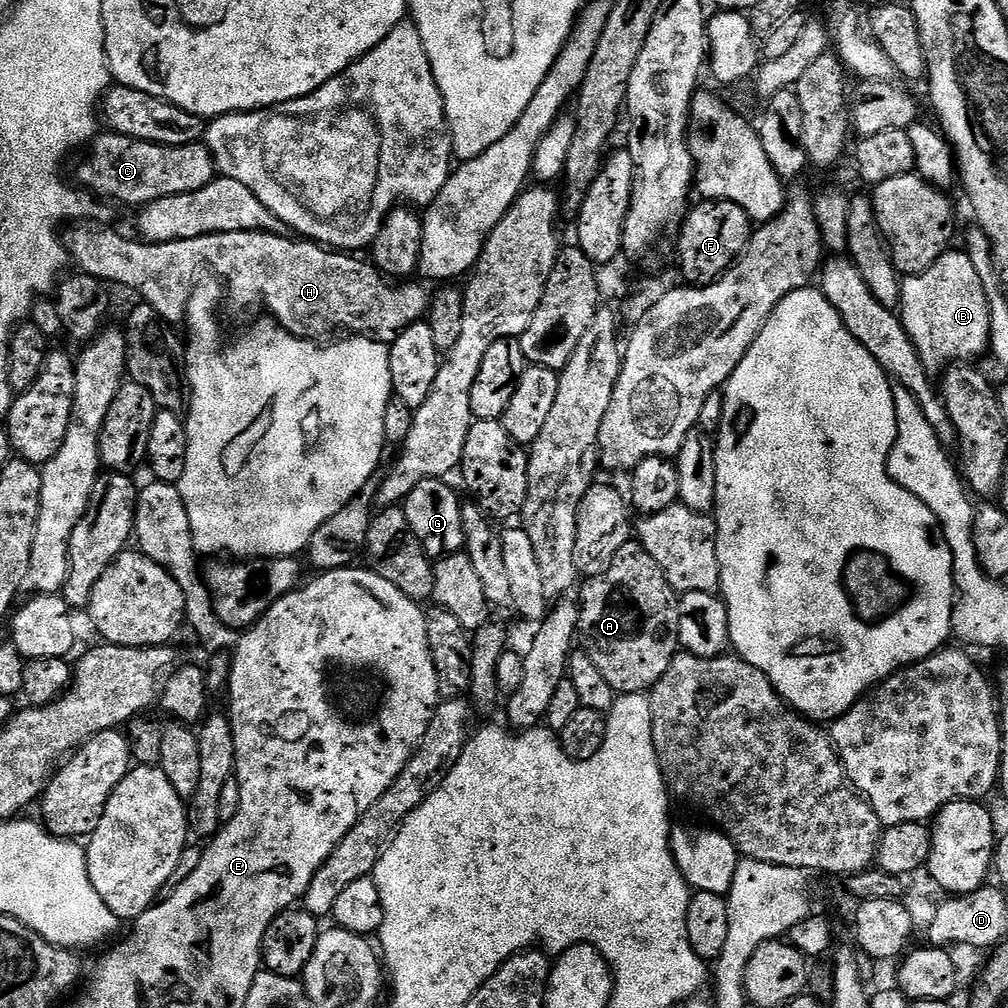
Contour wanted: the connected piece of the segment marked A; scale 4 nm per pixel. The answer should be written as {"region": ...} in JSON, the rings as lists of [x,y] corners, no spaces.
{"region":[[[630,542],[614,554],[610,566],[602,574],[589,576],[579,589],[580,605],[579,639],[584,639],[583,651],[590,654],[594,666],[602,670],[602,678],[618,694],[625,692],[647,693],[670,670],[670,662],[681,651],[678,622],[680,621],[680,596],[670,586],[662,566],[650,558],[639,542]]]}

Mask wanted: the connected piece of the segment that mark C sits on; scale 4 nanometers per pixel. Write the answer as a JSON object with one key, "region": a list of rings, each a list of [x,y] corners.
{"region":[[[104,130],[87,145],[86,151],[88,153],[85,154],[84,161],[76,168],[77,178],[75,179],[93,196],[97,198],[105,196],[108,200],[121,200],[124,204],[143,206],[153,204],[155,200],[170,198],[174,194],[190,194],[194,190],[202,190],[202,186],[210,186],[210,182],[218,176],[212,151],[204,142],[186,146],[166,146]]]}

